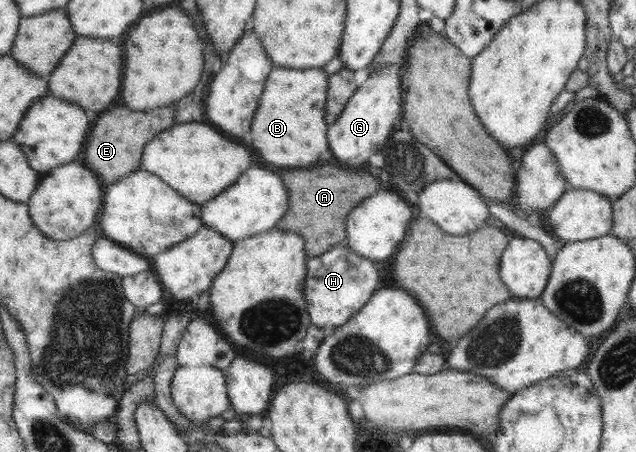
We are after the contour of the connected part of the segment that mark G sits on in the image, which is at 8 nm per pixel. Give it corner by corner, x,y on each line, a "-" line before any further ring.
403,64
379,67
346,102
340,117
327,127
328,151
342,167
360,168
374,153
379,153
387,137
398,127
402,117

